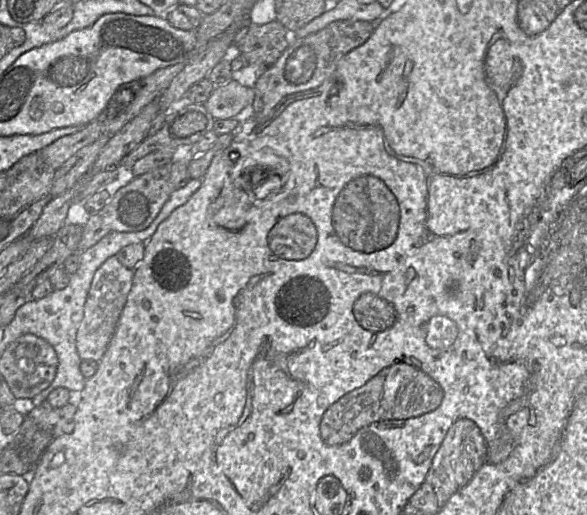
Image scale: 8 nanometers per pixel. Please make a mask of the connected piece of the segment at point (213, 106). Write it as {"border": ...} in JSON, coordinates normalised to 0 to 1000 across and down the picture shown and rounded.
{"border":[[[394,155],[370,167],[348,204],[366,233],[399,231],[421,206],[429,204],[433,173]]]}

